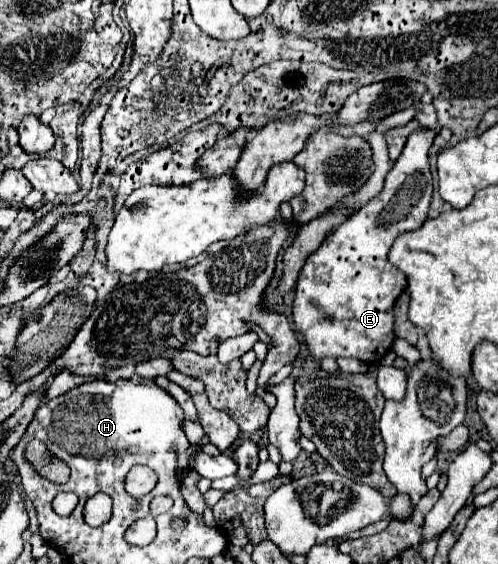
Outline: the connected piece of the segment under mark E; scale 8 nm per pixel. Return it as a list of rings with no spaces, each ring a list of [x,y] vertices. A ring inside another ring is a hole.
[[[429,129],[411,133],[403,153],[399,155],[399,159],[387,173],[381,193],[373,197],[357,213],[353,213],[341,227],[337,227],[333,235],[325,239],[325,243],[321,243],[317,251],[313,251],[307,257],[307,263],[303,265],[297,279],[295,301],[293,301],[293,323],[295,323],[295,329],[303,335],[303,341],[307,343],[307,351],[313,357],[313,361],[323,361],[325,357],[335,357],[335,359],[351,357],[361,363],[373,365],[381,361],[383,355],[391,349],[395,341],[393,305],[397,297],[405,291],[407,279],[401,271],[397,271],[387,261],[387,253],[401,233],[415,231],[427,219],[431,193],[433,193],[431,173],[429,173],[429,147],[435,135],[437,133]]]

